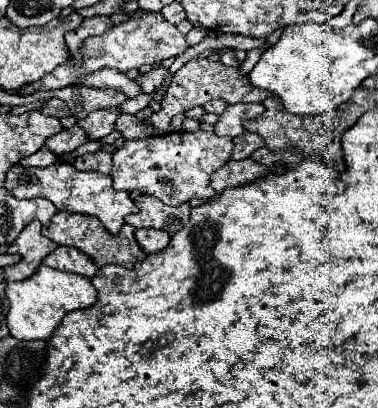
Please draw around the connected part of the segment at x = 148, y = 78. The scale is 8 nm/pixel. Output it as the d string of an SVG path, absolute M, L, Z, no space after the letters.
M160 66L160 68L154 68L154 70L146 72L146 74L140 74L140 76L136 78L136 82L142 84L142 86L144 86L144 92L150 94L150 92L156 92L156 90L162 86L162 82L164 82L166 76L168 76L168 68Z

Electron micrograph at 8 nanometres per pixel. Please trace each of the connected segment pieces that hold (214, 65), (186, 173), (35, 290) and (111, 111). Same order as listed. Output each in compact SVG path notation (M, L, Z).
M198 58L198 60L186 62L174 74L174 78L166 90L166 96L160 102L162 108L158 112L154 112L146 122L156 128L156 134L168 134L170 132L168 124L176 114L186 112L194 106L204 106L212 98L222 98L228 104L238 104L238 102L264 102L268 96L272 96L272 92L252 86L248 76L240 72L240 66L224 66L222 62L210 62L206 58Z
M200 130L174 132L168 136L152 136L146 140L132 140L132 142L124 142L124 146L114 152L114 164L110 176L114 180L116 190L128 190L128 192L140 190L142 194L150 194L168 206L178 206L182 202L190 202L192 198L208 200L216 194L214 188L210 188L210 174L230 160L232 148L234 148L232 138L220 138L214 132L200 132Z
M42 264L28 280L8 282L6 296L10 302L10 312L6 316L10 336L18 340L48 340L68 312L88 308L96 302L96 288L86 276L66 274Z
M108 108L108 110L96 110L92 114L88 114L84 120L78 122L80 128L84 128L88 132L90 138L100 140L104 136L108 136L114 130L114 122L120 116L120 108Z

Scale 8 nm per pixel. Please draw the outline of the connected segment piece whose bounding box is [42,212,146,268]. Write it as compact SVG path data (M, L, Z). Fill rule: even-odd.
M56 212L52 218L52 224L48 228L42 230L42 234L50 240L54 240L58 246L72 246L82 250L84 254L88 254L98 268L106 266L106 264L122 264L126 268L134 268L136 262L142 262L146 258L146 254L142 252L142 248L138 246L136 238L134 238L134 228L124 224L124 228L114 236L110 234L102 222L94 216L86 216L86 214L72 214L72 212Z

